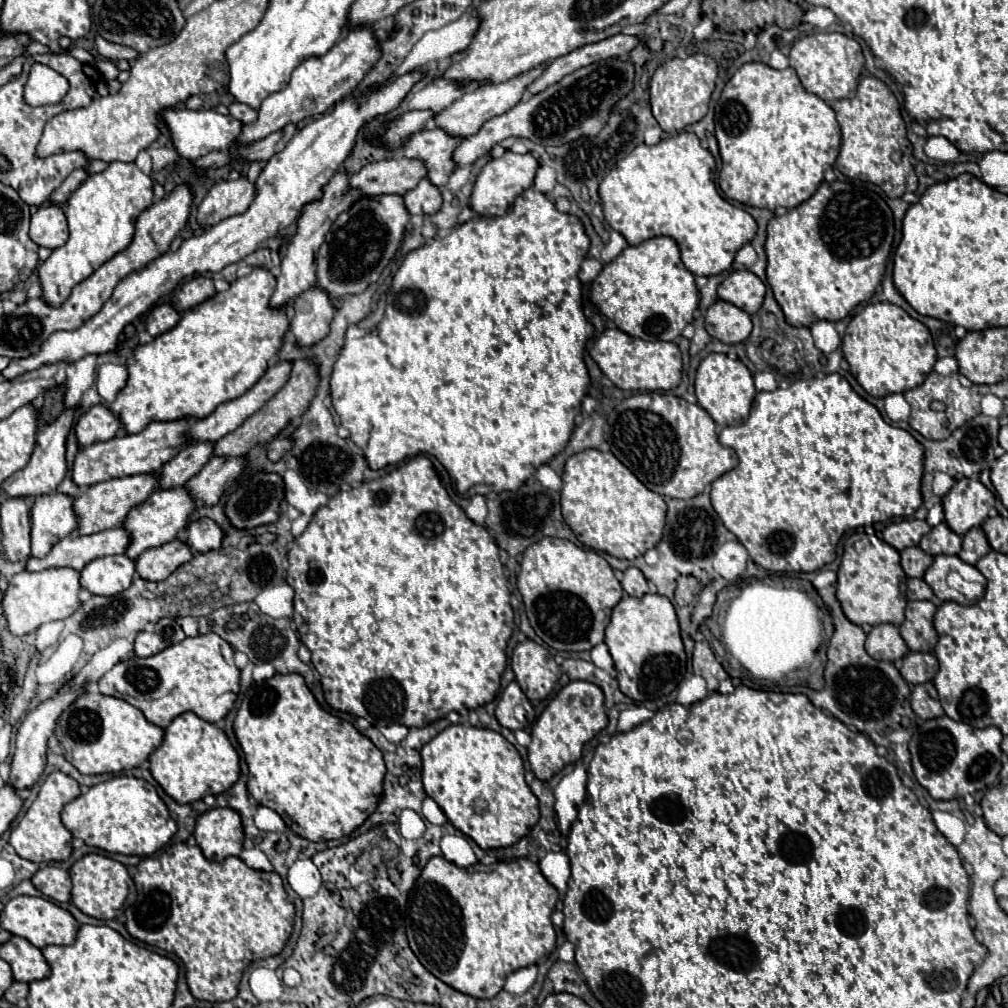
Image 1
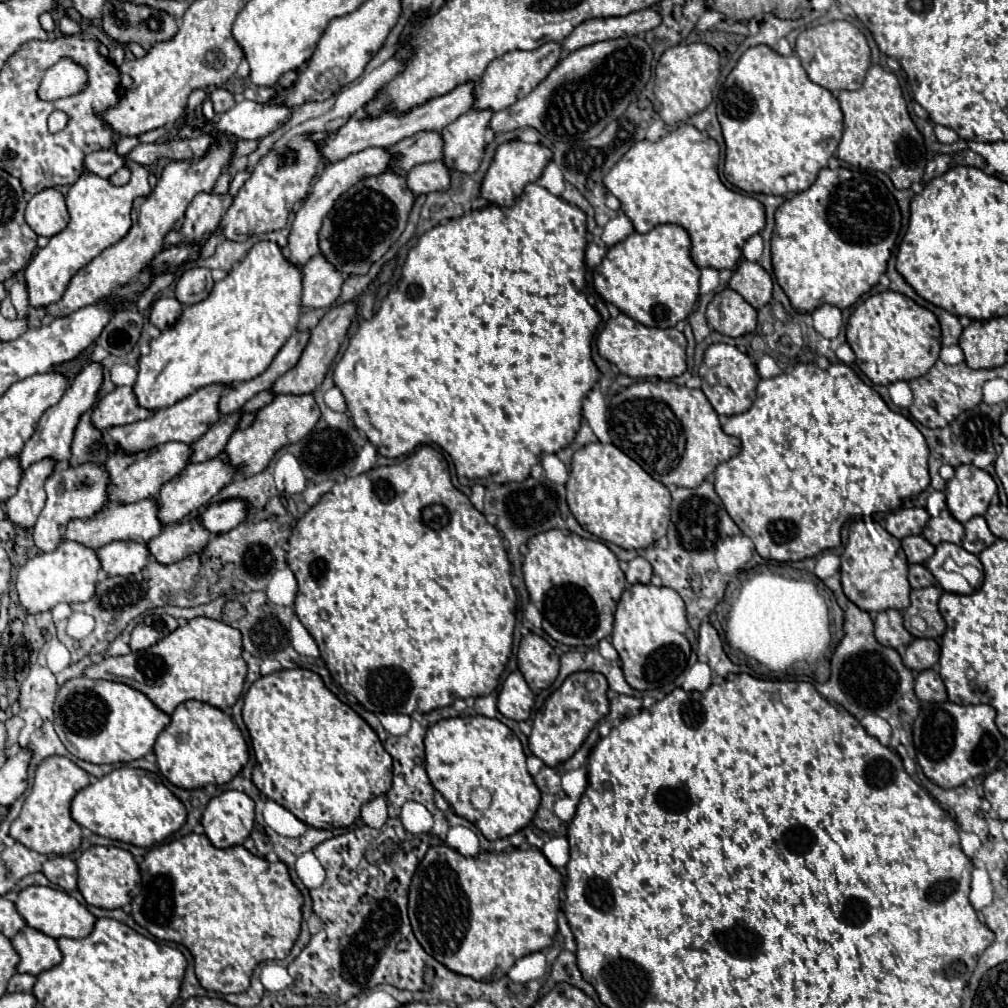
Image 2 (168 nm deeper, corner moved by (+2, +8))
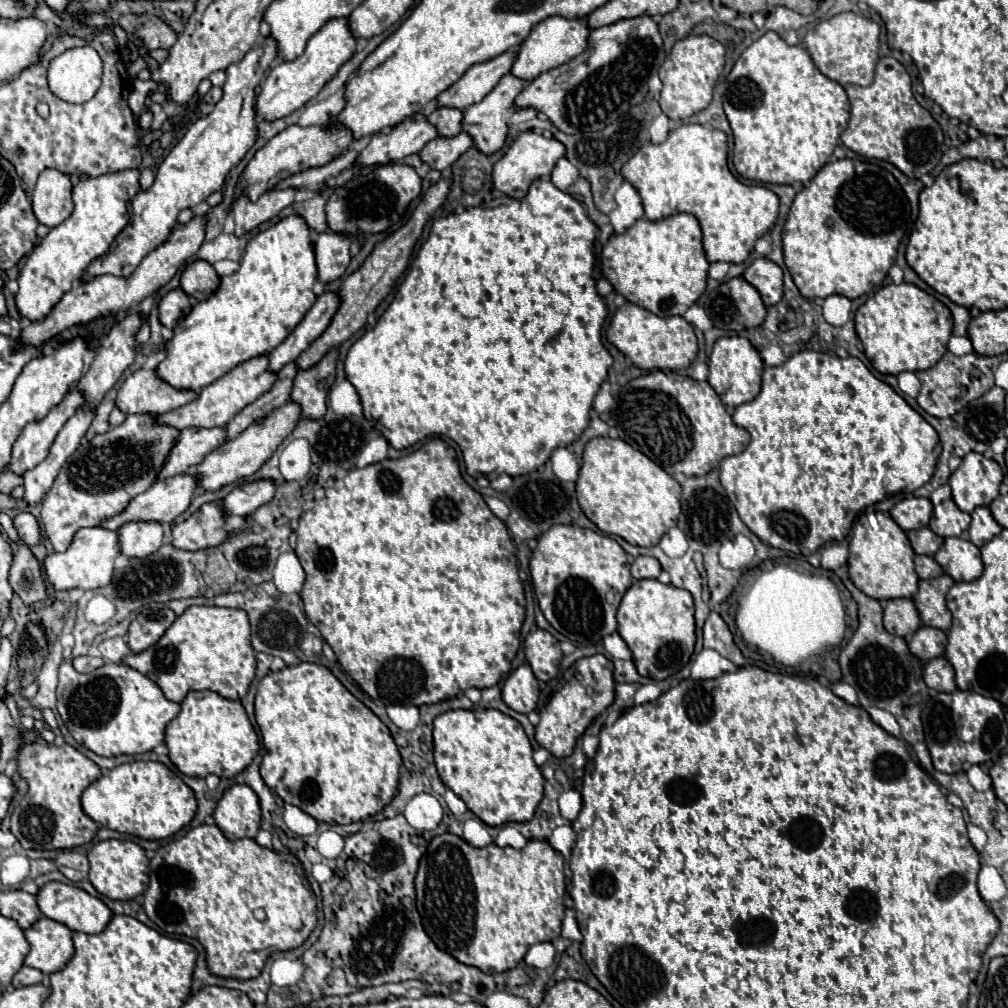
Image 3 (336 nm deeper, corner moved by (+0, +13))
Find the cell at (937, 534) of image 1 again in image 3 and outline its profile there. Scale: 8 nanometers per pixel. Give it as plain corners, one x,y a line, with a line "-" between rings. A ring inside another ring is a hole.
945,500
937,504
929,520
929,528
941,538
967,536
969,524
971,524
971,516
967,512
961,512
953,500

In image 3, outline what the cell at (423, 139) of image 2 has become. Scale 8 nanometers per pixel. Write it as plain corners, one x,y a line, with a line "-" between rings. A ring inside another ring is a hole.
435,108
431,114
427,114
427,120
437,128
437,134
441,138
453,138
459,134
461,116
463,116
461,112
449,108

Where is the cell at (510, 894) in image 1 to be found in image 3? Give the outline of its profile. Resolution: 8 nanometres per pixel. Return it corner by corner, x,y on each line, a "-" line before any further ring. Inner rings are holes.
445,832
431,840
425,856
421,858
415,876
415,890
423,928
435,946
451,954
455,960
483,970
485,974
511,970
523,960
529,946
553,942
561,936
561,920
565,912
563,856
559,856
559,852
555,852
545,840
529,840
521,850
511,846
499,848
497,844
473,848
463,838

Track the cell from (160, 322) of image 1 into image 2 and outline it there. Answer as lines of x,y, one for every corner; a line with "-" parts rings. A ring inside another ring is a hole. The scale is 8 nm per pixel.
161,297
153,303
151,307
151,315
149,321
157,327
157,329
167,329
171,327
179,317
181,317
183,305
175,299
175,297

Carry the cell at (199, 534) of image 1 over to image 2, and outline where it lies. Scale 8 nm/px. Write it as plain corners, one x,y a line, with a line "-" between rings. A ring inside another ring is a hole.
227,499
227,501
215,501
207,507
207,511
201,515
205,529
211,533
227,533
233,527
237,527
247,517
249,503
241,499

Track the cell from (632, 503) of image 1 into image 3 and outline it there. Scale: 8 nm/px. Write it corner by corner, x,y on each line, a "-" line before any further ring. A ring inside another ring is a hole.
593,438
587,442
575,484
583,514
601,532
621,536
633,546
655,546
661,536
677,524
681,508
679,482
619,438

